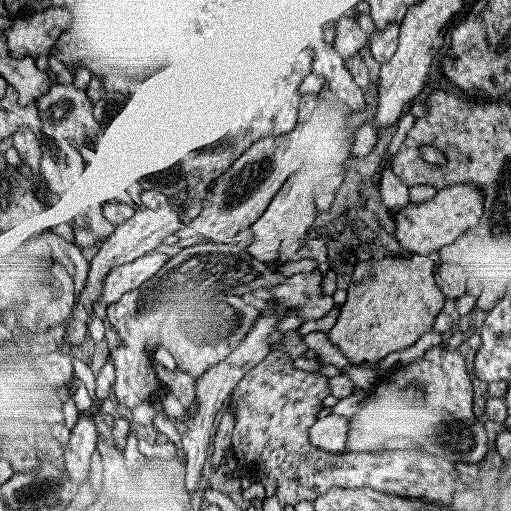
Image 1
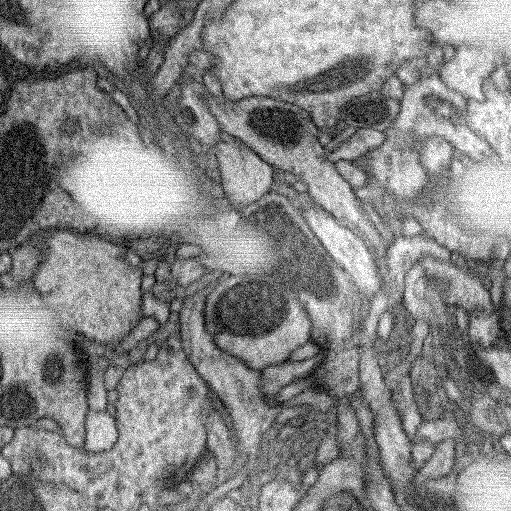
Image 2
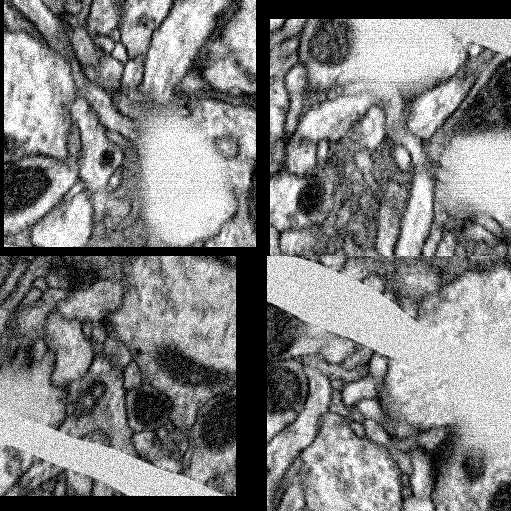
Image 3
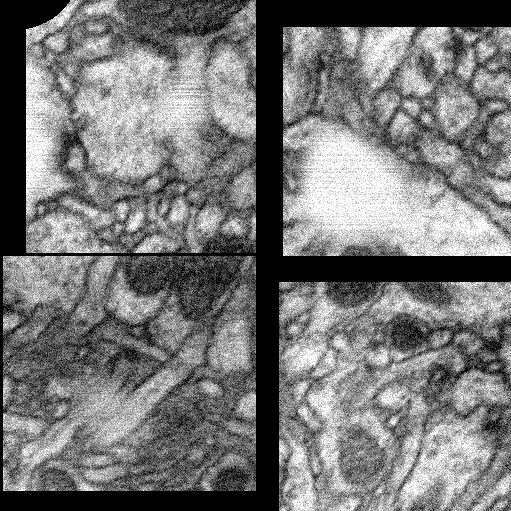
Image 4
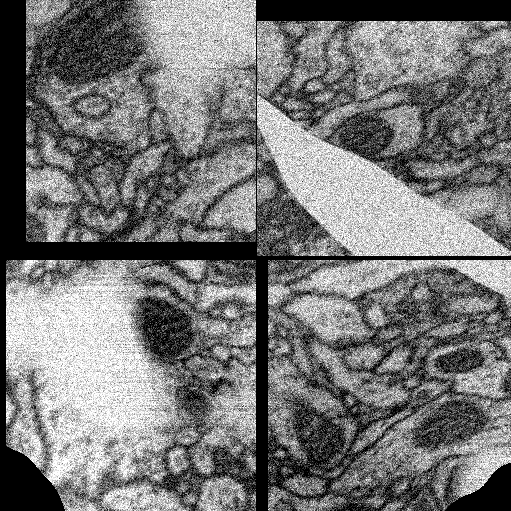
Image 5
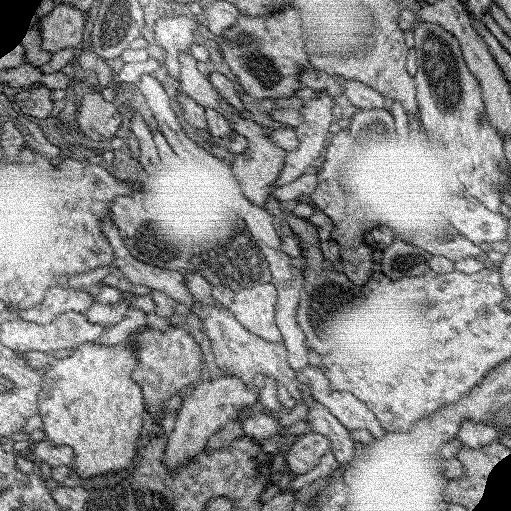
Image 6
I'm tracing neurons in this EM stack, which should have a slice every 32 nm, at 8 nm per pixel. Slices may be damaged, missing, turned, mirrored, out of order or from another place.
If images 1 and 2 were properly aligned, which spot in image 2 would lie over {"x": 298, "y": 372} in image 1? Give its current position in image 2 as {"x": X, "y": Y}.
{"x": 149, "y": 364}

